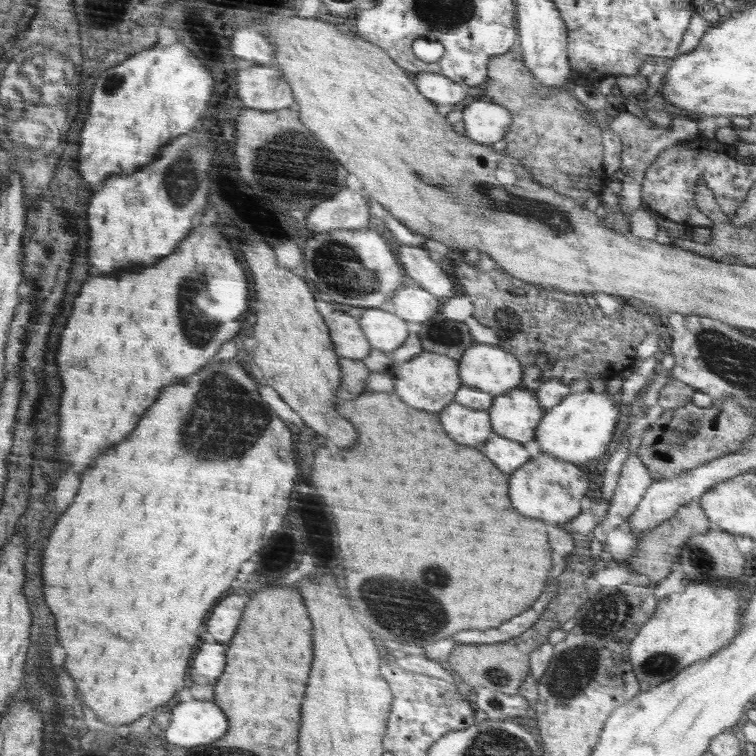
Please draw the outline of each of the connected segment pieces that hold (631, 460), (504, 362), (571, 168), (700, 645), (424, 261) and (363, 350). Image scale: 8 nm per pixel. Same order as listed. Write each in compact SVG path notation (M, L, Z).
M638 453L626 457L620 476L618 476L618 485L612 494L607 515L590 532L591 538L598 539L598 542L603 544L608 532L628 520L636 510L638 503L653 481L648 473L648 467L638 457Z
M474 343L460 358L464 385L474 386L494 398L520 388L524 378L521 361L500 346Z
M506 52L504 55L493 56L489 63L488 79L485 80L486 96L506 107L512 113L512 128L510 134L505 134L502 138L508 142L506 154L518 158L530 172L534 172L534 179L541 185L554 189L554 191L568 195L577 201L579 205L586 206L587 199L597 199L598 192L604 184L604 168L602 168L602 132L598 126L590 126L582 120L582 114L586 112L586 106L576 97L572 97L565 90L554 90L545 88L545 85L534 78L530 70L526 70L524 76L524 64L518 60L519 54Z
M690 582L682 594L671 594L657 604L653 618L638 631L629 650L635 672L646 688L673 679L680 671L718 654L732 643L742 628L741 586Z
M397 246L397 257L406 270L406 275L412 284L424 288L437 298L451 298L455 296L456 284L450 278L448 272L444 272L440 266L436 266L434 260L428 258L426 250L422 248L408 248L408 246Z
M332 312L325 318L338 355L362 360L370 354L372 345L365 336L364 330L361 329L359 320L354 320L352 316L348 316L344 312Z

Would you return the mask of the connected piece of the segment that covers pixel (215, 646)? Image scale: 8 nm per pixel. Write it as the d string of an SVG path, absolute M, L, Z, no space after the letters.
M210 640L202 644L198 654L194 656L194 668L190 668L190 678L198 684L215 685L222 675L224 664L226 664L226 654L228 644L222 644L215 640Z

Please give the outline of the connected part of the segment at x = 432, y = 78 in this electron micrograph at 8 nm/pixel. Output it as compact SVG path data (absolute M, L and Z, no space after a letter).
M418 73L417 88L436 105L455 105L468 96L468 87L435 73Z

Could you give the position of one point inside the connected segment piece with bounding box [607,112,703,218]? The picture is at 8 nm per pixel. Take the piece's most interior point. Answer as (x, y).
(641, 144)

